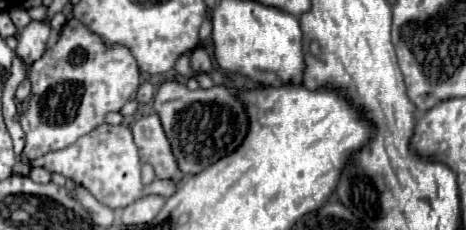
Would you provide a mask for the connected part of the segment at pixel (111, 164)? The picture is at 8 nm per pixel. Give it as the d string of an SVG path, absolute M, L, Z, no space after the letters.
M102 124L102 126L94 128L90 134L78 138L78 142L68 146L66 150L48 152L46 156L28 160L28 164L42 166L50 172L60 172L62 176L72 178L76 184L84 186L98 202L106 204L112 210L126 208L130 202L136 202L138 198L144 198L146 194L158 194L158 196L170 198L172 194L176 194L178 184L180 184L180 182L174 182L172 178L168 178L168 180L156 178L150 184L142 184L138 148L134 146L130 128L124 124L120 124L120 126Z

